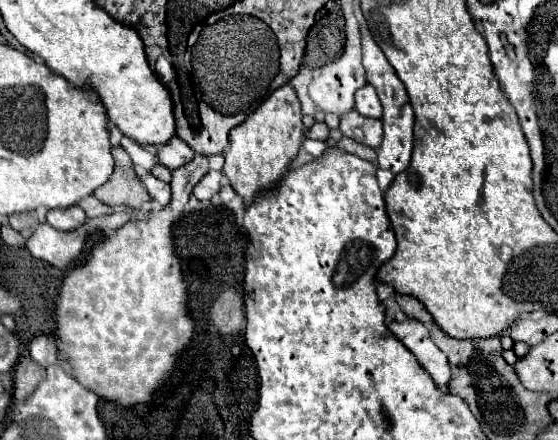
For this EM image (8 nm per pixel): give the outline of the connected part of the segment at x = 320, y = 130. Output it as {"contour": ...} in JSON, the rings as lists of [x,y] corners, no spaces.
{"contour":[[[315,122],[311,128],[305,130],[305,136],[307,138],[313,138],[313,140],[327,140],[329,128],[327,128],[325,122]]]}

